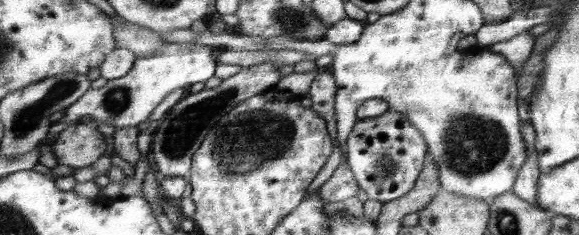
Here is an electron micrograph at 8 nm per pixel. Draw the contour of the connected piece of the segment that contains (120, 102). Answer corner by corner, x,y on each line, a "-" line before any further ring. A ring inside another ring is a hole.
174,44
157,48
148,58
136,58
132,68
122,78
107,80
98,89
90,89
78,102
66,109
64,117
51,125
49,136
55,138
67,126
80,122
84,115
92,116
94,124
110,124
114,129
137,127
144,123
158,103
176,88
205,82
214,75
212,45

